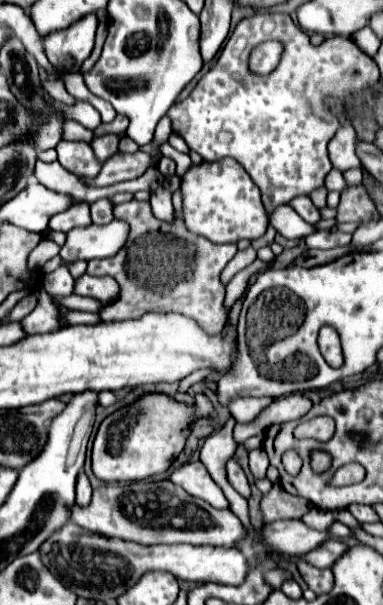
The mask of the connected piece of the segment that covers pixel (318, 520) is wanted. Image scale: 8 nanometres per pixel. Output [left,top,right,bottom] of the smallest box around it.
[304,508,334,530]

